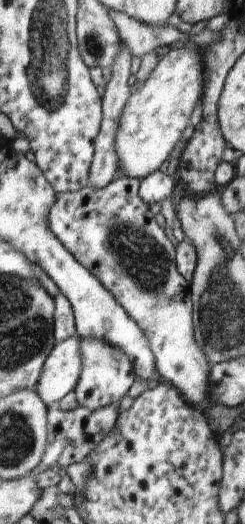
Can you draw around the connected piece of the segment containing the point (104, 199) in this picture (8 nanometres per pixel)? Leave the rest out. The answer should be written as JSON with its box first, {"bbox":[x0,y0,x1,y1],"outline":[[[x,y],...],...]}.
{"bbox":[48,177,211,406],"outline":[[[116,177],[108,185],[103,188],[91,188],[86,186],[75,192],[59,193],[57,194],[56,201],[51,207],[48,214],[48,225],[52,233],[60,240],[60,243],[76,258],[78,263],[84,266],[84,269],[98,278],[98,281],[114,296],[114,299],[125,309],[125,312],[140,326],[142,333],[147,337],[150,349],[155,357],[155,369],[160,380],[168,381],[172,387],[176,388],[180,395],[190,405],[196,403],[205,403],[210,406],[210,377],[209,369],[211,368],[207,357],[204,355],[203,349],[196,343],[194,330],[193,330],[193,303],[191,302],[190,284],[184,277],[178,273],[177,265],[175,262],[175,247],[172,241],[168,239],[164,232],[160,217],[155,216],[150,211],[149,205],[145,204],[139,196],[139,181],[134,178]]]}

